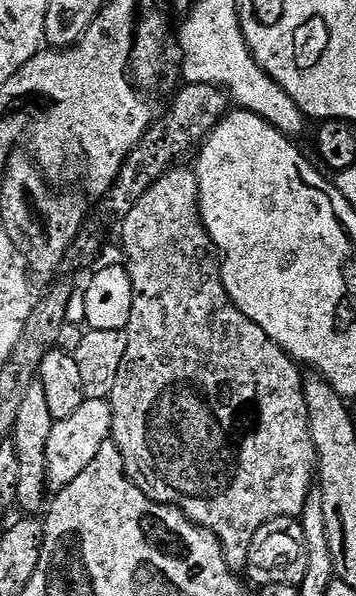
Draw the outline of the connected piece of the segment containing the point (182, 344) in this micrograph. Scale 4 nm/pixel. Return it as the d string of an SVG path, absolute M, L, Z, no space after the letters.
M182 165L166 171L143 197L124 217L121 223L121 243L125 246L125 255L129 258L127 270L133 282L133 304L127 334L127 353L123 353L123 365L119 365L119 377L115 377L115 389L111 389L108 401L113 410L112 442L116 443L123 457L125 475L138 487L148 499L157 503L167 503L179 508L193 523L206 527L221 542L221 548L230 567L245 567L247 553L255 533L267 521L272 519L291 519L300 516L307 497L315 487L315 468L317 450L315 441L311 441L311 425L307 417L307 401L303 397L303 371L286 351L251 317L247 317L231 301L227 289L221 280L221 265L218 252L213 245L213 238L201 219L201 202L199 201L199 181L196 170L189 171Z

